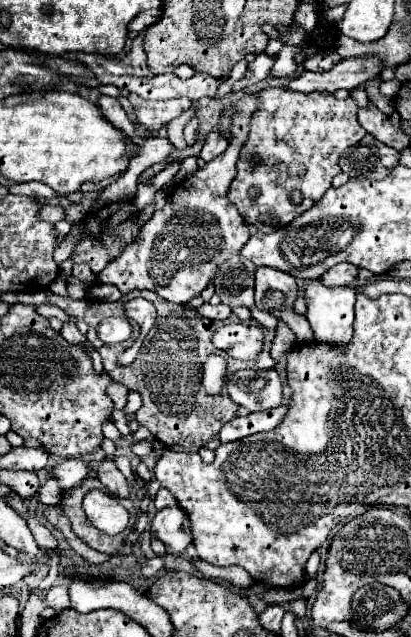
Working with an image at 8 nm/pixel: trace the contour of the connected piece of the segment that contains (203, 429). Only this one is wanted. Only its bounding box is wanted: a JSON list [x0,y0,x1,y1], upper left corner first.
[102,290,236,453]

